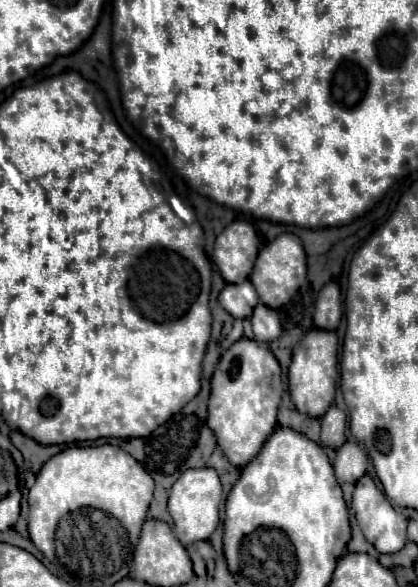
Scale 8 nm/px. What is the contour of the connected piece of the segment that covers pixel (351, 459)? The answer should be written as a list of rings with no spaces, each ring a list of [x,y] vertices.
[[[347,441],[337,449],[337,459],[333,463],[339,483],[355,483],[367,471],[367,453],[357,445]]]

